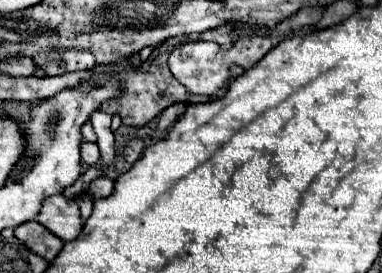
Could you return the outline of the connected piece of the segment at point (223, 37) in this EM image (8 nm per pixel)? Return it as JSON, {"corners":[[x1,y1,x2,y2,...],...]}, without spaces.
{"corners":[[223,25,223,27,217,27,217,29,209,29,205,33,201,33,201,41,215,41,219,47,223,49,231,49,231,31,235,31,237,25]]}

